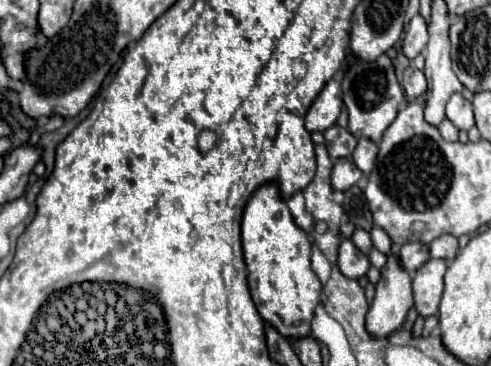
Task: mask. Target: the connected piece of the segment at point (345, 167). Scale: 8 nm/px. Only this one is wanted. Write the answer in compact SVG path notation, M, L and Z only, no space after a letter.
M341 157L341 159L335 161L335 165L333 165L331 185L333 185L333 189L347 191L349 187L357 185L357 181L359 181L361 177L363 177L363 171L361 171L349 157Z

